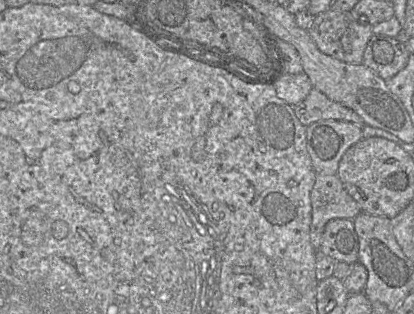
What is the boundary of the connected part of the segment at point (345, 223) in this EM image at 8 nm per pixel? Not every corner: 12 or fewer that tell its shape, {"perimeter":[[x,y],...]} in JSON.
{"perimeter":[[334,218],[318,251],[352,265],[359,240],[353,219]]}

